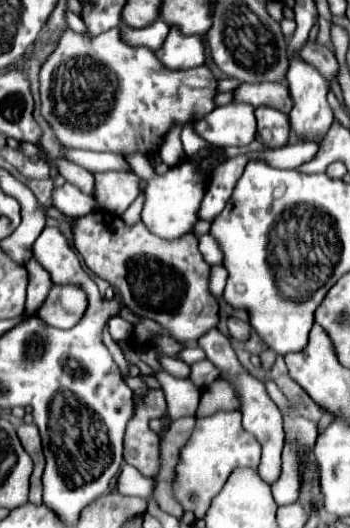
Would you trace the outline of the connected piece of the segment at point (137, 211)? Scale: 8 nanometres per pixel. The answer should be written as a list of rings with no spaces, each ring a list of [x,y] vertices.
[[[141,194],[133,204],[131,204],[131,208],[121,216],[127,224],[135,224],[139,218],[141,218],[141,210],[143,210],[143,198],[145,198],[145,194]]]

